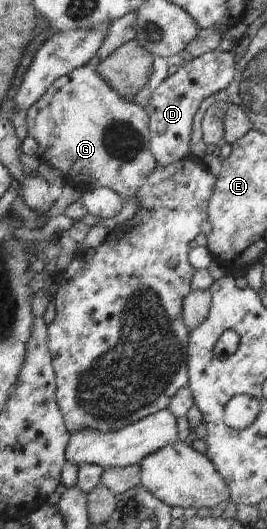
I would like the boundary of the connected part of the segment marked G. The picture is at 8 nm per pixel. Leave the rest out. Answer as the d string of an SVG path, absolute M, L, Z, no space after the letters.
M85 65L84 67L70 72L70 74L65 75L63 78L58 78L58 80L50 86L46 94L40 98L40 101L27 111L26 115L27 135L34 138L40 146L38 159L43 163L59 168L65 174L65 180L67 182L69 181L70 184L74 184L74 186L78 186L78 188L82 190L88 190L93 187L107 187L114 190L126 200L134 197L139 192L143 183L152 175L152 172L156 169L158 164L155 155L151 152L151 118L148 112L144 107L140 106L140 104L124 100L123 96L118 95L118 92L115 92L110 87L110 84L99 76L98 72L96 72L96 68L94 69L92 66Z

